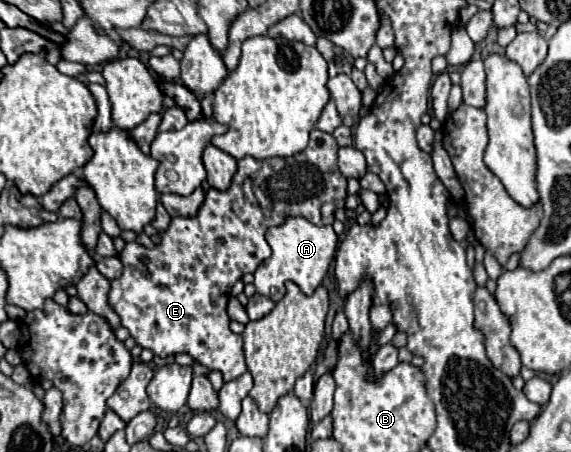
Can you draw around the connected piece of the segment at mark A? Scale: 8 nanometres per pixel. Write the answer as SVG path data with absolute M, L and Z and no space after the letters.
M286 218L284 224L266 230L266 242L272 248L272 256L264 260L254 272L254 286L256 292L264 294L266 298L278 302L284 296L284 282L292 280L300 286L304 294L312 294L314 288L326 276L334 252L338 246L338 236L334 234L332 226L314 226L306 218Z

